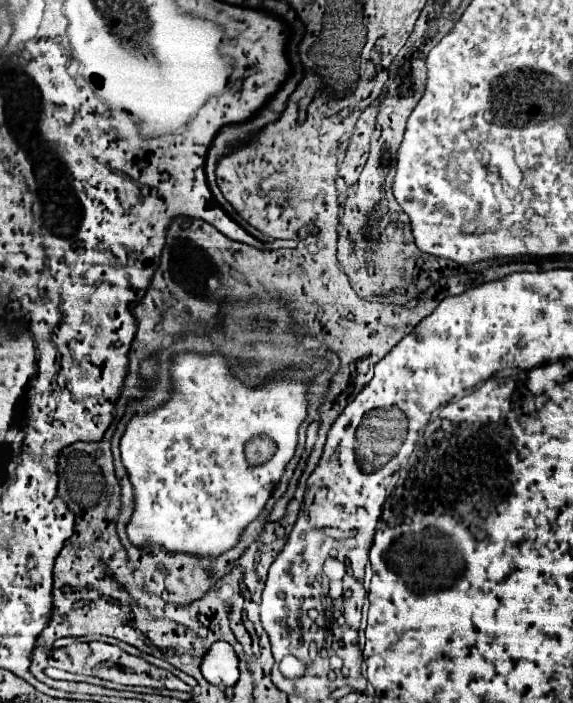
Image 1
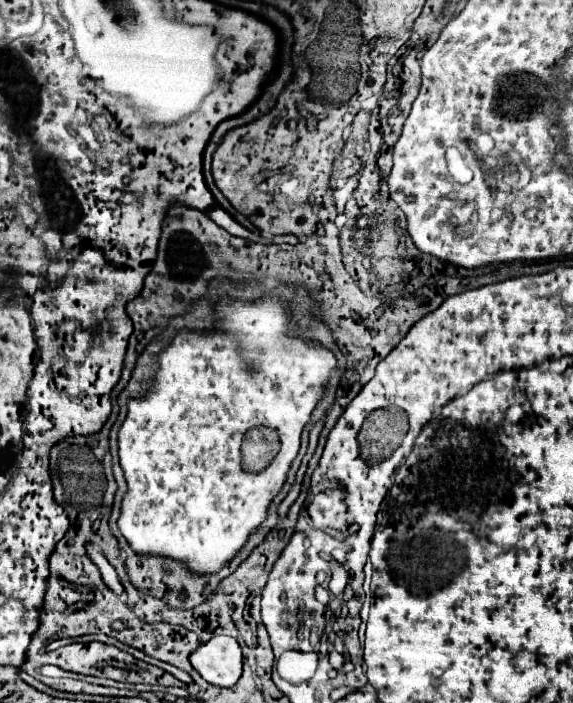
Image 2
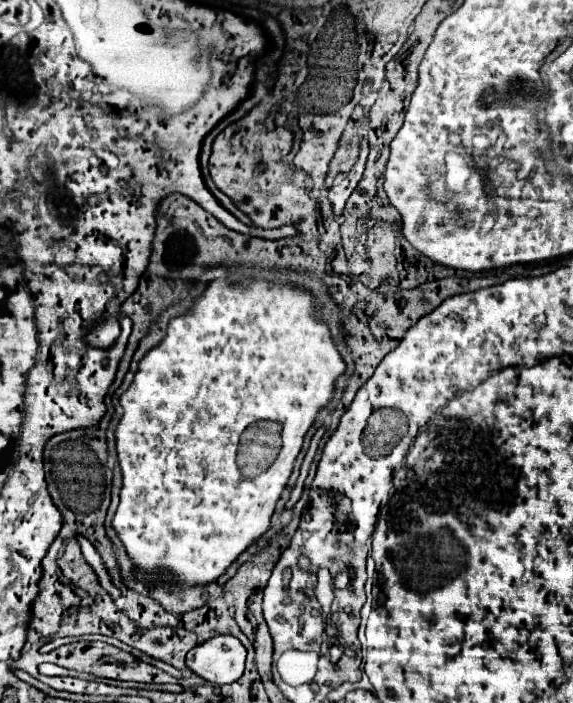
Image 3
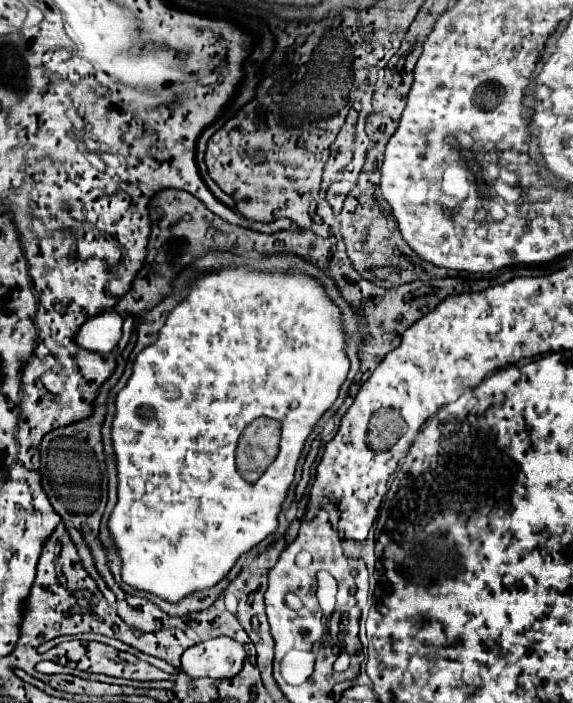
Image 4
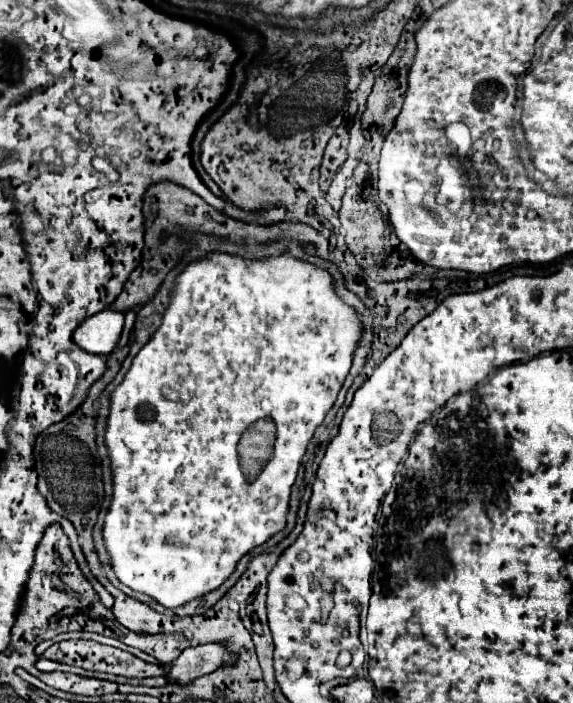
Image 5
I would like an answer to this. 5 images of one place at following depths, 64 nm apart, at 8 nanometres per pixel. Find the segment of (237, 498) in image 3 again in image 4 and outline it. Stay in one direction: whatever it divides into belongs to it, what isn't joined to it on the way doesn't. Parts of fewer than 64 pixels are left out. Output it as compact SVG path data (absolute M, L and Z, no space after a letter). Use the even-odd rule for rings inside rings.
M224 268L220 272L202 274L190 288L190 294L184 302L180 302L166 318L164 328L160 330L158 340L144 348L136 362L132 378L128 380L126 388L118 392L116 398L116 418L112 424L112 444L116 454L116 466L118 466L118 504L108 520L110 534L118 546L120 558L122 558L122 580L138 590L152 592L168 602L180 602L188 594L196 590L206 590L218 584L234 566L234 562L240 558L240 554L248 552L252 546L262 542L266 536L270 536L278 526L278 512L282 508L282 502L286 498L288 486L294 480L296 462L300 458L300 452L304 448L304 442L308 434L312 432L314 424L320 420L320 416L334 404L338 398L338 390L342 382L346 380L350 362L344 352L346 336L342 330L340 310L330 302L324 288L306 274L300 272L288 272L288 274L266 274L266 272L254 272L248 268ZM266 416L282 422L282 444L278 458L268 466L268 470L256 480L254 484L246 482L234 464L234 452L236 442L243 430L256 418Z

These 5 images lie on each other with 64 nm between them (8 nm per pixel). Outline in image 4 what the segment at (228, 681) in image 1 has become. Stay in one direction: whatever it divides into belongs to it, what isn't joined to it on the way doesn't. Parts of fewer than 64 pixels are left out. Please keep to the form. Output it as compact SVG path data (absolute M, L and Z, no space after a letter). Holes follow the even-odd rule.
M218 636L188 648L182 654L182 672L192 678L234 678L244 664L246 650L240 642Z

